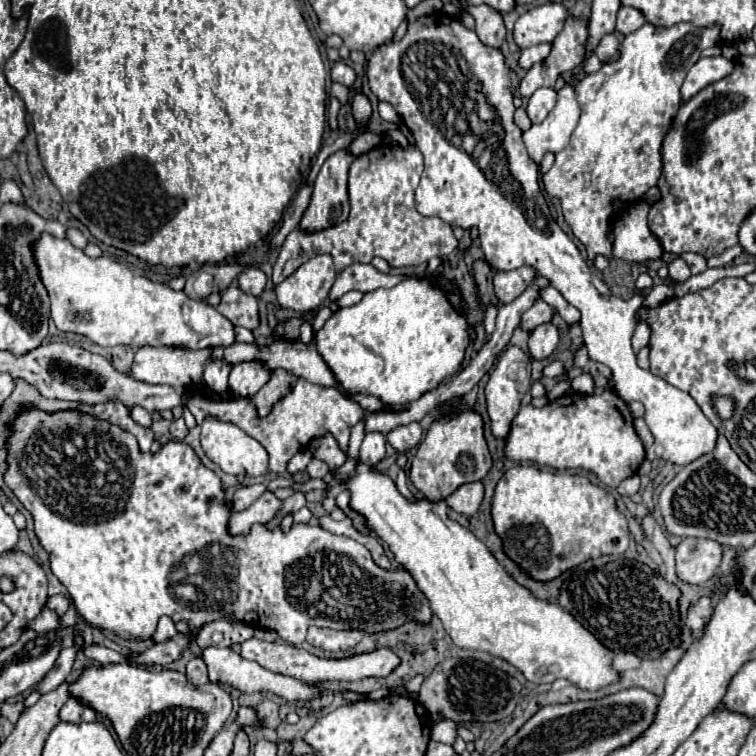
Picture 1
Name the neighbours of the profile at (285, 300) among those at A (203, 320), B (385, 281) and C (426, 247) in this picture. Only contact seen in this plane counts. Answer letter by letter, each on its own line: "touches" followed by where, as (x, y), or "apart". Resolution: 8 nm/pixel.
A: apart
B: touches (330, 288)
C: touches (307, 261)

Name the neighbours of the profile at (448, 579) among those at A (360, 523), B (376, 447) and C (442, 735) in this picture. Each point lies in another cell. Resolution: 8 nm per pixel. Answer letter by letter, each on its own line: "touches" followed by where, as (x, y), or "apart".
A: touches (362, 515)
B: touches (365, 464)
C: apart

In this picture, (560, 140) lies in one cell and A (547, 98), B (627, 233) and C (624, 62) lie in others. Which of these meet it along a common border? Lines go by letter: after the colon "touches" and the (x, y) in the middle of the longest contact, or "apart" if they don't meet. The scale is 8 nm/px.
A: touches (549, 111)
B: apart
C: touches (578, 120)

